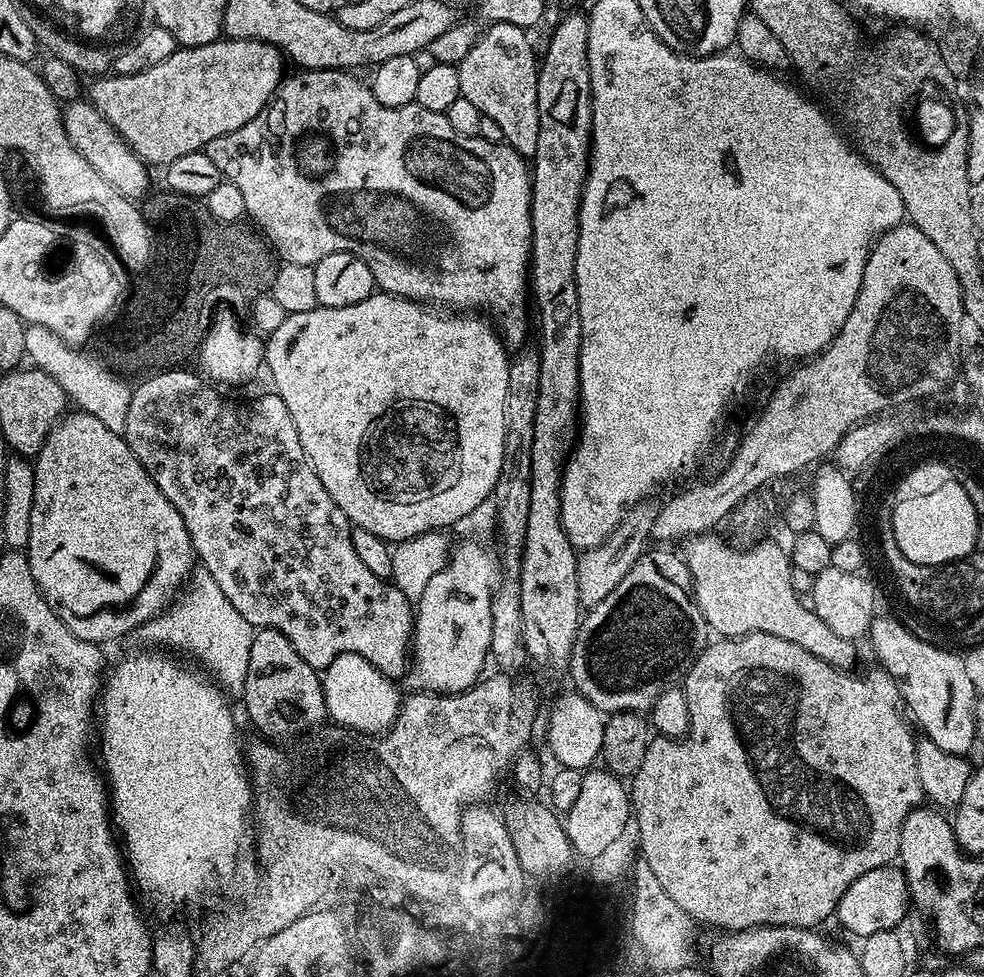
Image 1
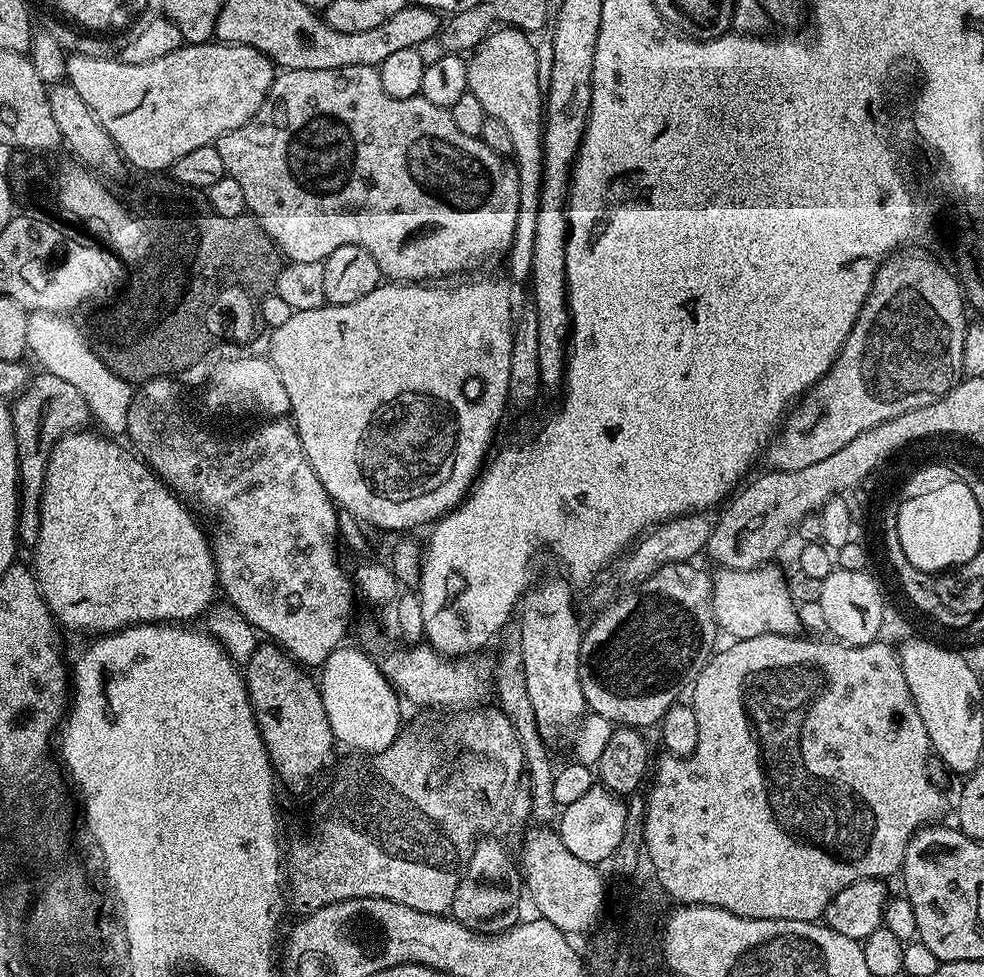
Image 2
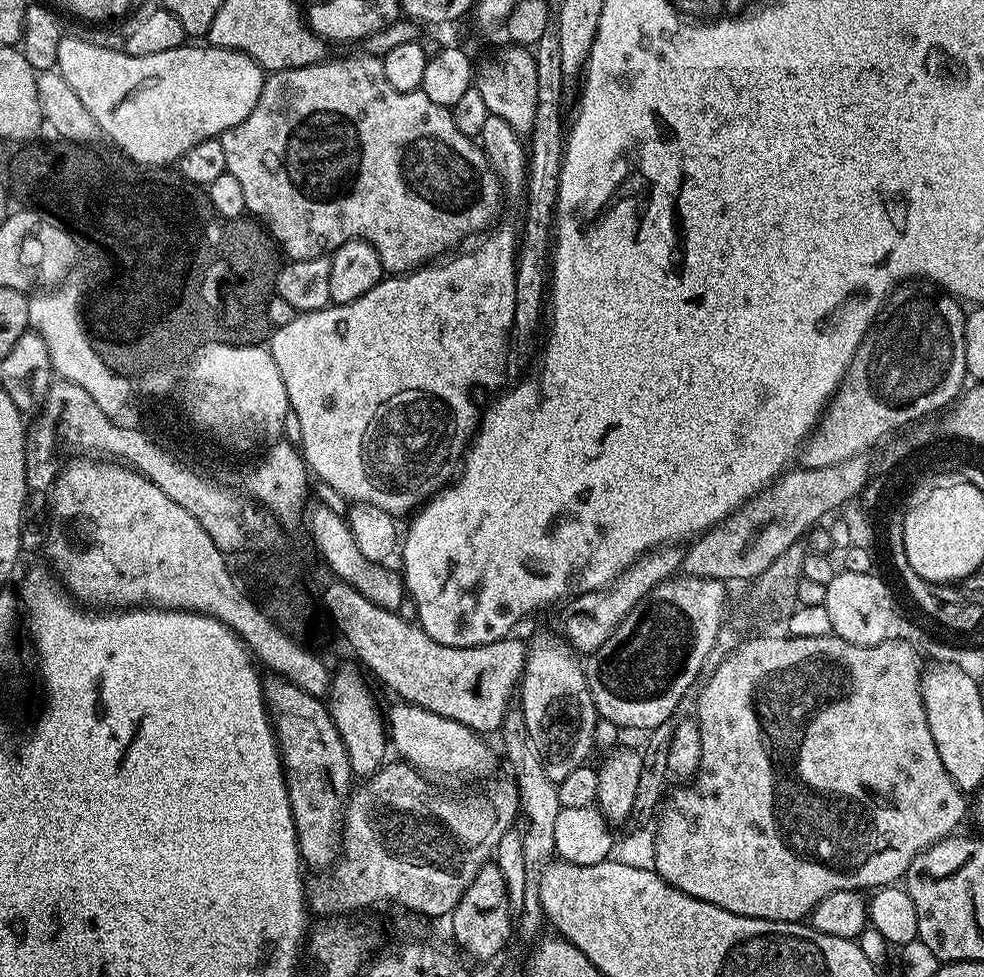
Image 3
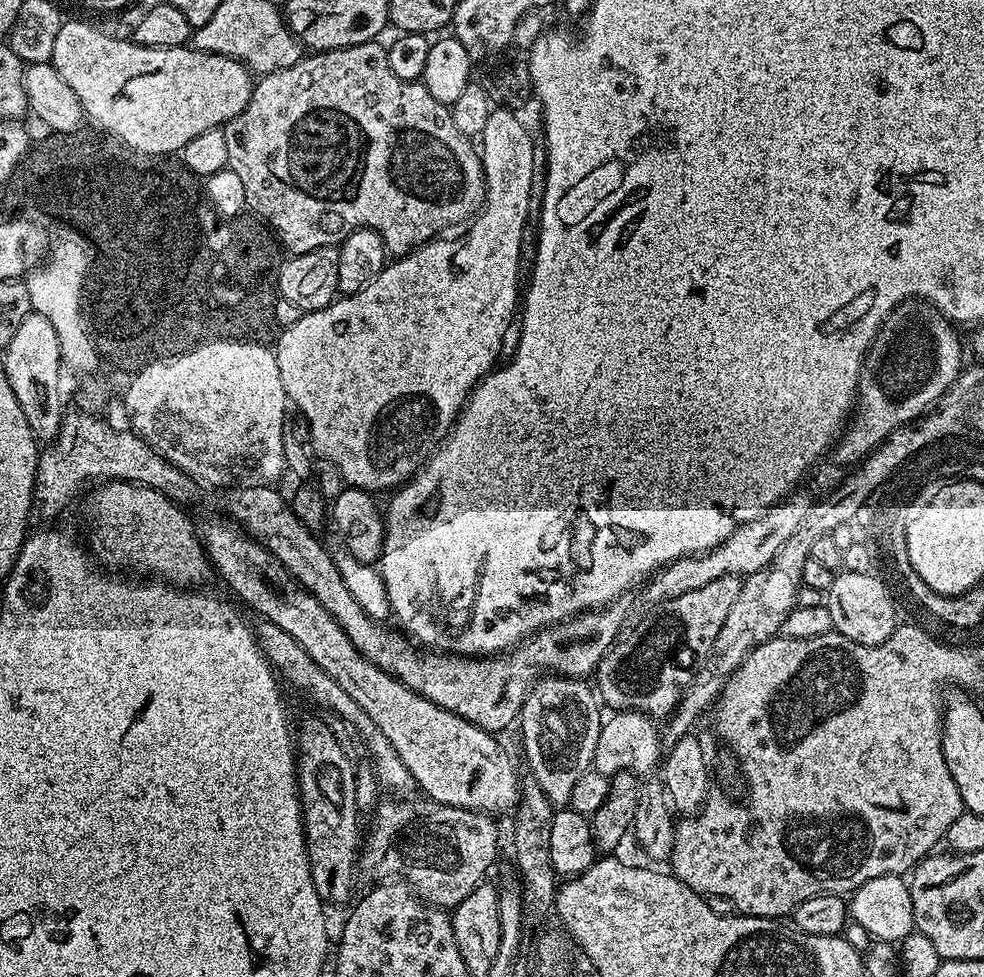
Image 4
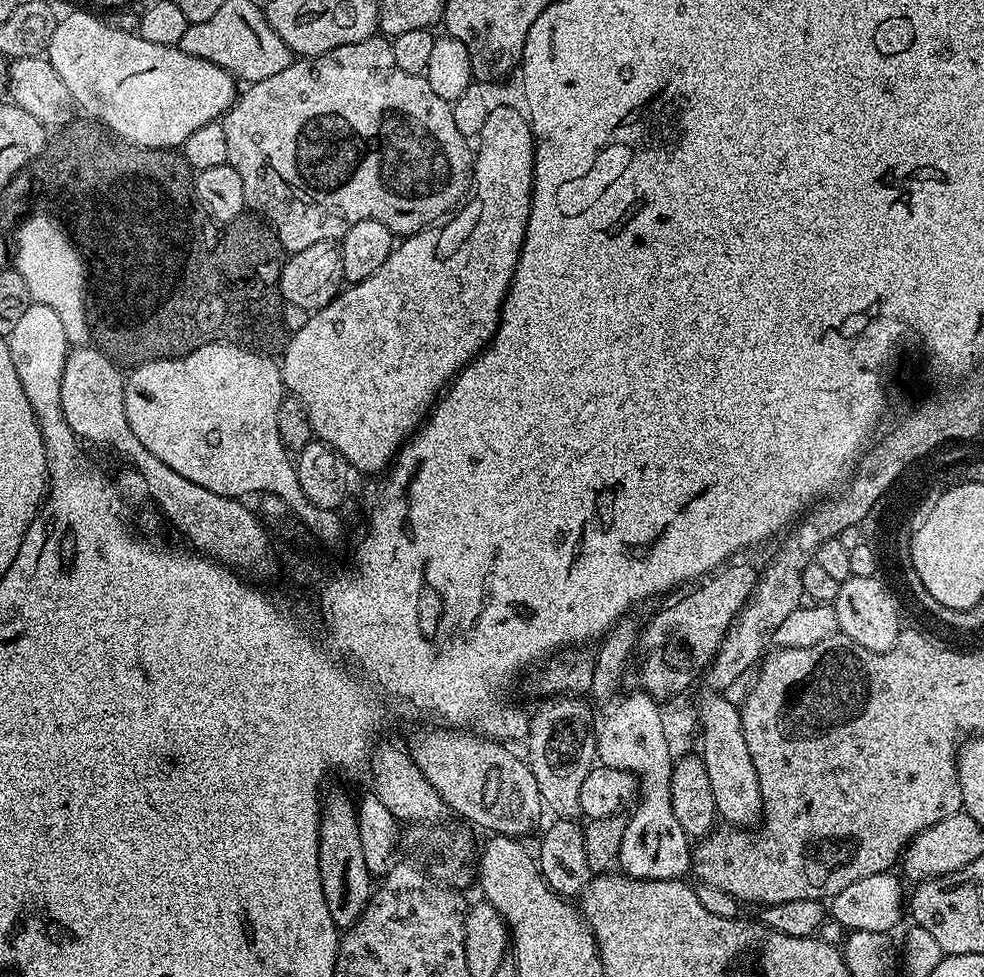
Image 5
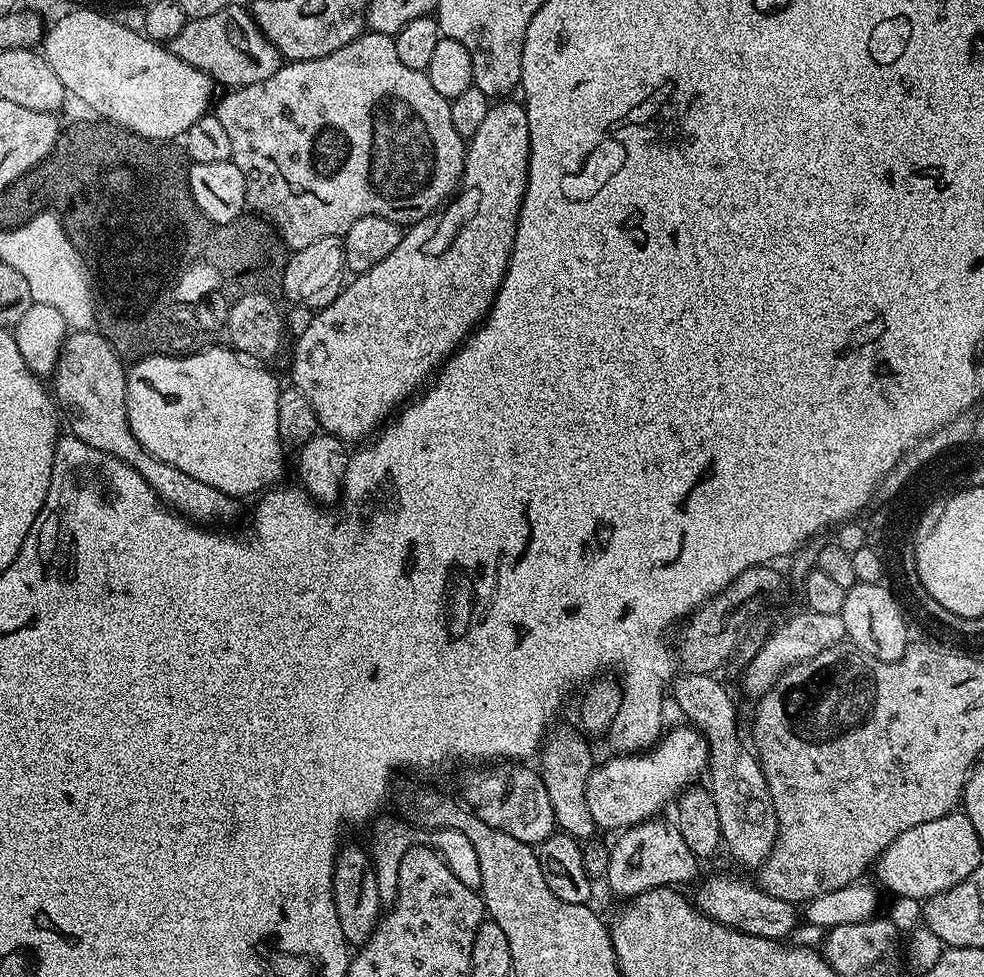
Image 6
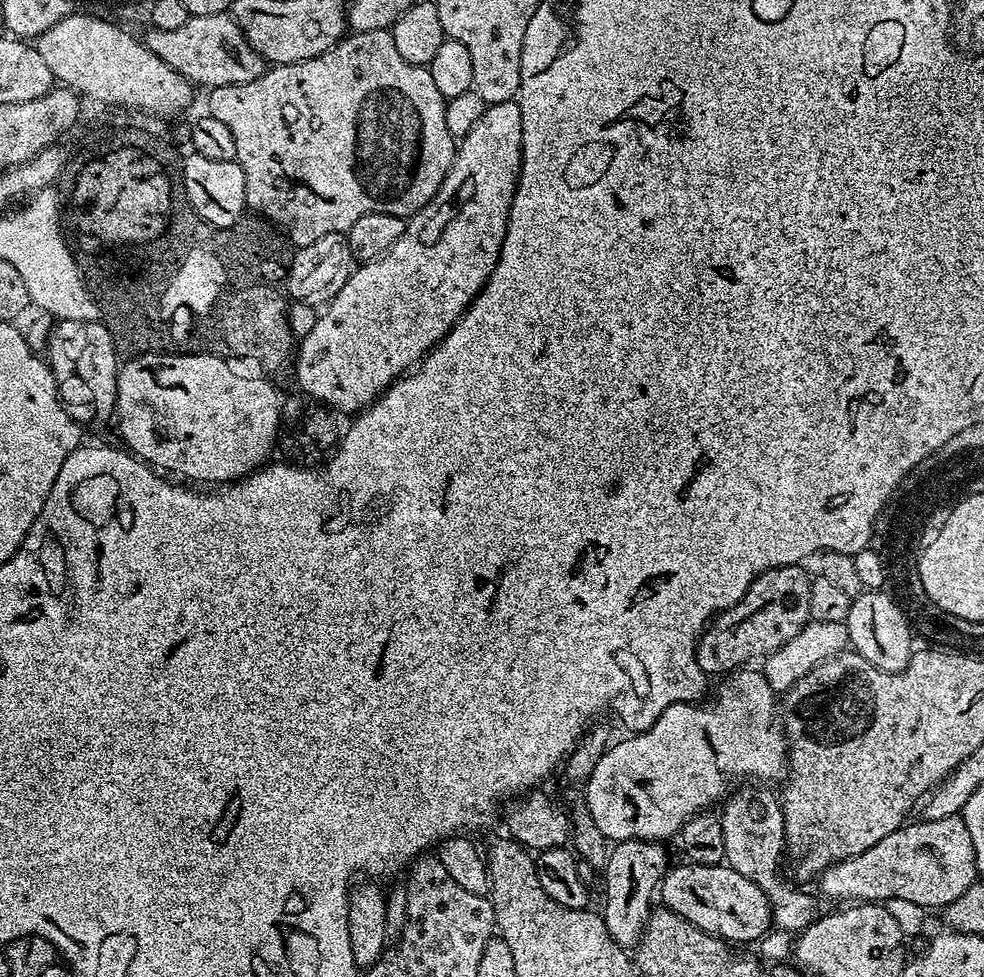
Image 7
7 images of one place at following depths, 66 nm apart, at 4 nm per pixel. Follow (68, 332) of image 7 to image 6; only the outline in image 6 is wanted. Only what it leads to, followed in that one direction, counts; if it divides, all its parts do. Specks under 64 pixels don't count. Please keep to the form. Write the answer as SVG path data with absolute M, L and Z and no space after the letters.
M73 331L65 336L54 369L54 400L66 424L68 419L68 424L72 427L69 428L71 435L86 442L86 446L94 446L94 450L102 450L137 470L160 500L167 507L180 512L185 519L208 524L211 519L228 520L234 517L238 512L237 499L222 494L216 487L191 478L190 474L185 474L160 459L155 459L144 449L142 442L134 438L126 414L126 383L116 376L122 369L115 350L99 334Z

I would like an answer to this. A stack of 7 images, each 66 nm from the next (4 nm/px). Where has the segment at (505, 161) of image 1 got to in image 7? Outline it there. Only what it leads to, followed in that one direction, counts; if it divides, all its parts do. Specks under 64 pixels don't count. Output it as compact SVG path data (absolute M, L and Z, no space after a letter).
M387 28L382 30L366 30L352 32L330 50L318 54L309 60L297 64L277 64L269 67L264 75L254 78L254 82L242 82L234 86L218 86L211 89L208 95L207 115L218 118L234 134L237 164L242 166L242 174L246 178L245 205L252 208L257 217L271 222L289 241L293 240L296 248L310 246L310 242L318 242L331 232L347 234L350 226L358 222L368 212L374 214L394 214L411 218L421 212L424 207L438 194L446 174L456 157L457 141L446 130L446 101L438 94L438 86L434 86L434 78L430 78L427 67L423 64L411 64L398 54L398 46L394 46L394 38Z

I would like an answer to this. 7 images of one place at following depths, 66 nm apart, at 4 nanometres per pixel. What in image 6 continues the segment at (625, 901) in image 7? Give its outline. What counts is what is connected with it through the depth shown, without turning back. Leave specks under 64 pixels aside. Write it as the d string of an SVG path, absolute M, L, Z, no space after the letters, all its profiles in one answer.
M653 818L644 820L641 824L635 824L633 828L625 828L619 833L620 836L613 844L610 844L608 854L608 874L606 877L606 885L616 896L624 896L623 898L631 898L649 892L655 888L666 888L669 886L684 886L687 880L695 881L696 864L698 858L690 850L690 846L686 846L686 841L682 839L682 834L676 829L675 823L671 819Z

